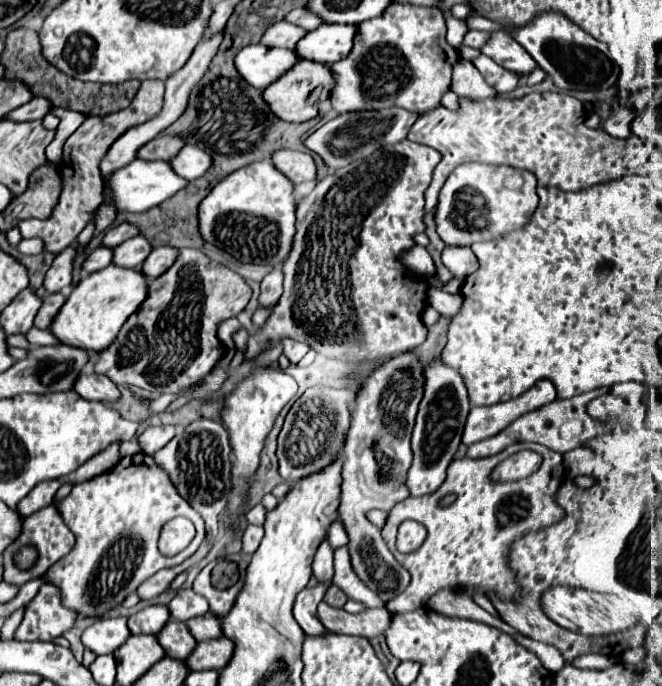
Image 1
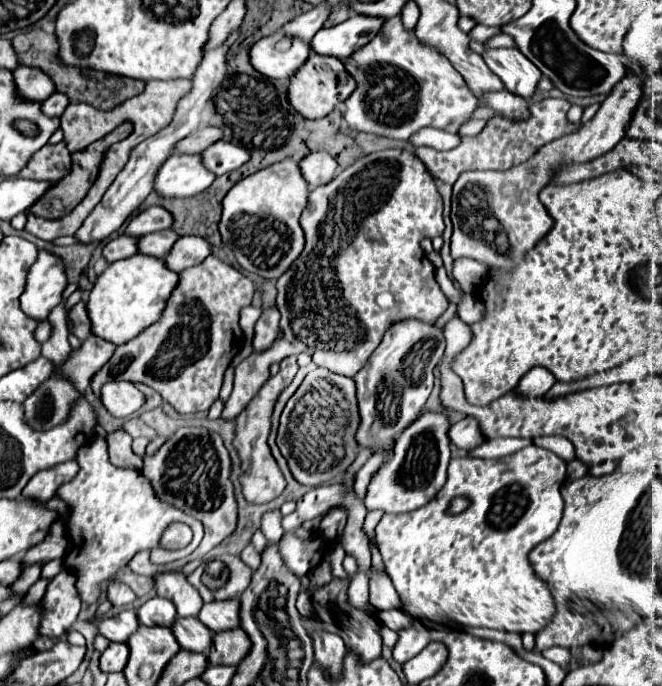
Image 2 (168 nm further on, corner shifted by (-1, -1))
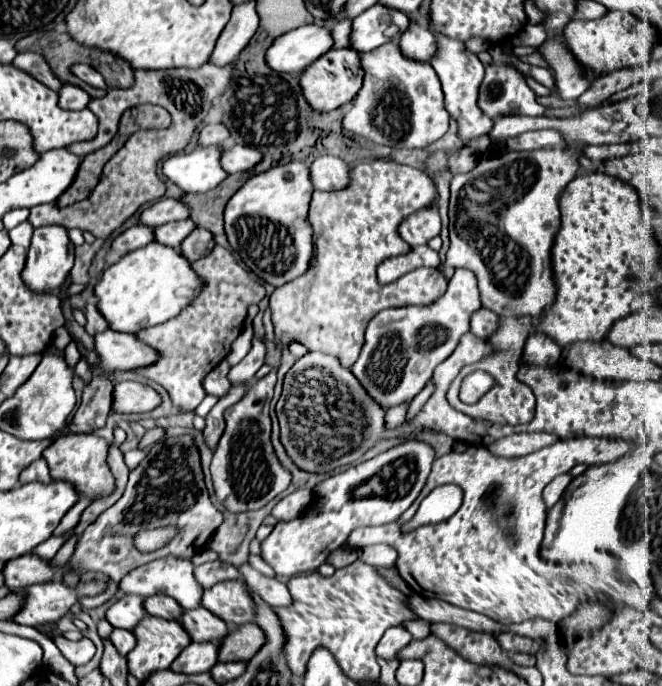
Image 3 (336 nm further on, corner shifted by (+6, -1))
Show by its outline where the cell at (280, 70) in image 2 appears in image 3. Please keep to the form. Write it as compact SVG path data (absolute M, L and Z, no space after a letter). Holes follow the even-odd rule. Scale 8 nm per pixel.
M302 25L288 35L282 35L268 49L268 65L284 73L302 73L318 57L334 47L332 29L324 25Z

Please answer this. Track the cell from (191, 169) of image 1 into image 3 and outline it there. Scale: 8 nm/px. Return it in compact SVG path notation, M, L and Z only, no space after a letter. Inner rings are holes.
M234 145L234 147L230 147L230 149L224 149L222 167L224 167L228 173L240 173L240 171L252 169L256 163L262 161L262 157L264 157L264 155L262 155L258 149Z

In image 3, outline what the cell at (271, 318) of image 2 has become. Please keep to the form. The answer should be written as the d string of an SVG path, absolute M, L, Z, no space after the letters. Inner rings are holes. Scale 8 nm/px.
M254 337L252 351L238 365L234 365L230 369L230 373L228 373L230 383L246 383L246 385L250 385L254 381L256 371L264 365L264 353L266 353L266 349L264 349L262 339Z

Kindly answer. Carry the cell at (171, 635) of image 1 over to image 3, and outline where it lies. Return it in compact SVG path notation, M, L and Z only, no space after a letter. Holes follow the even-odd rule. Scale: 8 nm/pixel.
M204 607L186 611L182 615L182 625L190 633L192 641L212 641L212 643L220 643L230 629L226 621L222 621Z

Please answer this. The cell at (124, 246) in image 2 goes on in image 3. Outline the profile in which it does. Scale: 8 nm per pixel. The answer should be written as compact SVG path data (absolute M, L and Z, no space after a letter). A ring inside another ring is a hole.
M136 225L126 229L122 235L118 235L112 243L112 249L118 249L122 253L130 253L134 249L140 249L148 243L154 241L154 229L146 227L146 225Z

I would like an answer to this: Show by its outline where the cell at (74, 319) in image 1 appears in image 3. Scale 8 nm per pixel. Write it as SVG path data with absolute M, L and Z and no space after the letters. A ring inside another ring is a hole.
M154 241L110 265L102 275L102 281L98 281L94 293L100 299L98 309L108 319L110 329L122 333L138 333L146 327L160 325L176 317L200 295L202 285L204 281L200 275L196 275L180 249Z

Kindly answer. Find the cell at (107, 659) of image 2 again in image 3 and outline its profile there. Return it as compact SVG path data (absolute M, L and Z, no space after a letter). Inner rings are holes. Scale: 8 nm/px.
M114 629L112 635L110 635L110 639L112 639L112 643L116 643L116 649L122 655L128 655L136 647L136 637L128 629Z

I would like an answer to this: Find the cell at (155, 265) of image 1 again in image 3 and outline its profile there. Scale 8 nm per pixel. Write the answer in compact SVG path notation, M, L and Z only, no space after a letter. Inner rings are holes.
M196 229L192 231L192 235L188 235L188 239L184 239L180 251L184 251L184 255L188 255L188 261L196 261L202 259L204 255L208 255L212 251L212 233L206 229Z

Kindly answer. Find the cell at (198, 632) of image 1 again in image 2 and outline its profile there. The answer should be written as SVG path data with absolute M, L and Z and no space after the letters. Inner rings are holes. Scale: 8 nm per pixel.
M229 599L229 601L205 603L197 617L213 633L235 629L239 627L239 601Z

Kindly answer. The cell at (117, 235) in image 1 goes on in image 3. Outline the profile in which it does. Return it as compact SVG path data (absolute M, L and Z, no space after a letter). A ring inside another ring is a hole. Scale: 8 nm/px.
M160 199L140 215L140 223L150 227L160 227L168 221L188 219L190 215L188 211L190 211L188 205L184 205L180 199Z

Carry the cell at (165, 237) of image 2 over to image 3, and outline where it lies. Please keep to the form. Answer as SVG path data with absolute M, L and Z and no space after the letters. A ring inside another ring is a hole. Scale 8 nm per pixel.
M184 219L184 221L172 221L166 225L156 227L156 241L164 243L168 247L180 247L182 241L196 229L196 223L192 219Z

